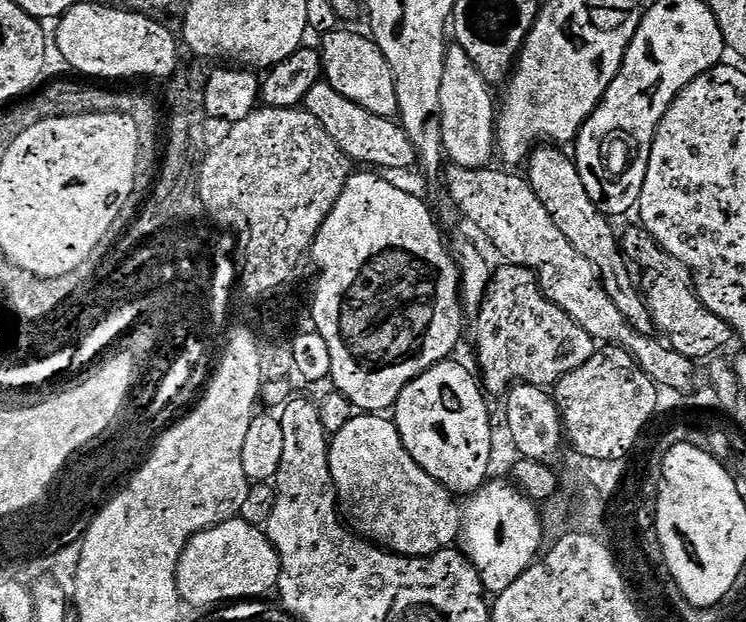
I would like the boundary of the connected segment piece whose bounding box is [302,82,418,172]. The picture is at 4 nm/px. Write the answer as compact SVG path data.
M319 82L306 94L302 107L305 112L314 114L318 122L322 122L323 130L330 134L343 151L360 166L367 166L372 170L389 168L392 172L400 172L403 168L416 168L418 161L414 142L406 134L404 127L395 119L370 114L358 102L350 102L350 98L342 98L334 86L326 82Z

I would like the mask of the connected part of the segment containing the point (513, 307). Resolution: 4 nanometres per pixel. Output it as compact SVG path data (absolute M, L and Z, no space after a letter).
M505 262L500 266L500 269L497 267L493 271L489 290L475 317L476 332L480 335L480 341L476 344L476 352L480 355L479 375L483 387L499 398L516 383L533 384L543 389L555 386L559 380L566 378L566 374L578 370L578 366L586 366L586 362L590 362L598 350L597 341L543 293L532 270Z

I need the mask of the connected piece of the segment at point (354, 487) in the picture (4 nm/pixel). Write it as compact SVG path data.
M356 414L353 420L348 420L340 429L336 432L336 437L333 435L331 437L329 446L329 468L330 474L333 476L333 482L336 488L336 495L338 497L339 503L344 504L348 507L348 512L350 515L356 519L356 524L361 533L369 541L375 542L380 548L385 549L391 553L396 553L400 556L432 556L435 552L442 552L445 548L449 547L453 543L452 536L459 537L462 532L462 512L458 507L456 509L456 504L454 501L453 493L449 492L444 485L438 483L436 479L430 474L426 474L426 470L422 470L422 466L418 466L418 462L414 462L414 458L406 450L406 446L402 442L402 438L398 434L395 423L387 415L384 414Z

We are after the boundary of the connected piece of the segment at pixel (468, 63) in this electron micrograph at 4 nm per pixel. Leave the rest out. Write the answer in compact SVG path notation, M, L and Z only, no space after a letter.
M452 46L445 51L444 65L442 66L442 142L444 155L453 164L464 168L483 168L491 165L494 160L496 147L496 117L497 105L492 105L493 89L484 80L484 75L474 66L474 58L466 54L458 46Z

